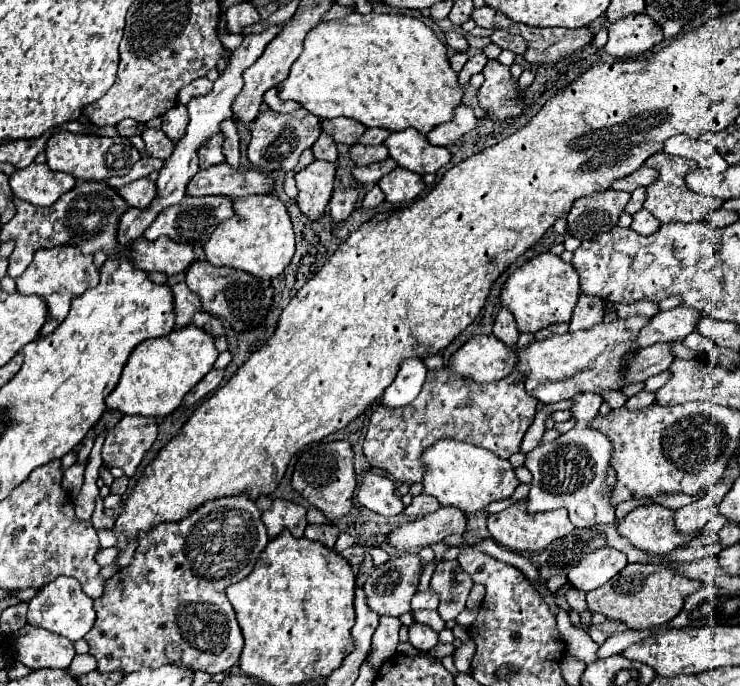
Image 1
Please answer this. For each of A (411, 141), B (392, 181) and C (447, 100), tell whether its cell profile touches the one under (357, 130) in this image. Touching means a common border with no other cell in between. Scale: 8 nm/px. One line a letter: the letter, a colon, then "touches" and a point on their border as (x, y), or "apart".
A: apart
B: apart
C: touches (347, 117)

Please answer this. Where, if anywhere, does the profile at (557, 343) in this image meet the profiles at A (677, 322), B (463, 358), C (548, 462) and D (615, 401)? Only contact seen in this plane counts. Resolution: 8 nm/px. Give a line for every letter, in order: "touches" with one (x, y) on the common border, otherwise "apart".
A: touches (638, 333)
B: touches (515, 360)
C: touches (586, 392)
D: touches (610, 390)

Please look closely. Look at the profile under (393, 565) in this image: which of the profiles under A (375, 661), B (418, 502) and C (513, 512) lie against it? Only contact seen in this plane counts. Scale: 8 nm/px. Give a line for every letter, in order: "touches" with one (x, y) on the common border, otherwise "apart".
A: touches (389, 615)
B: apart
C: apart

